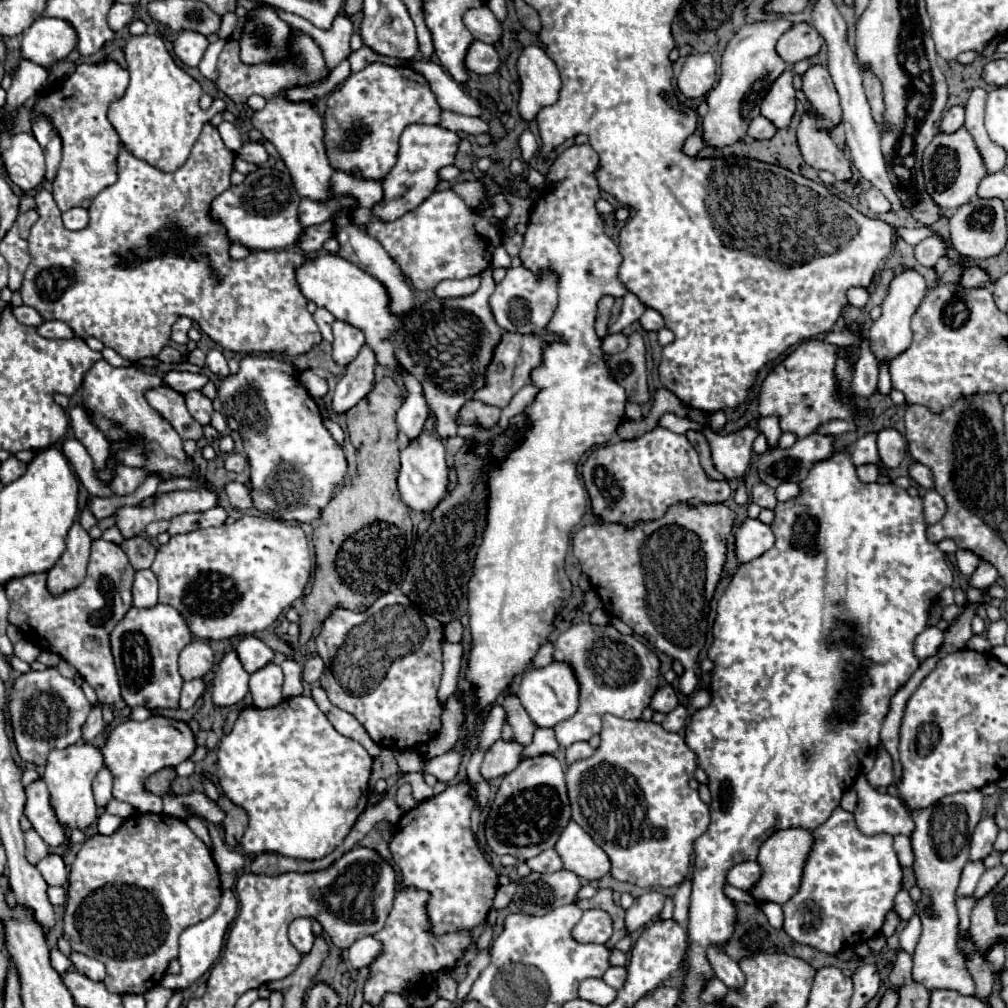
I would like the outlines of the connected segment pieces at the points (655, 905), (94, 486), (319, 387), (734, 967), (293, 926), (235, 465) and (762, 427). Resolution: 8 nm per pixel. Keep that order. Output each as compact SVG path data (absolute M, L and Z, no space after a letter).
M648 891L642 897L634 899L634 905L626 911L626 927L628 931L636 931L646 923L654 921L664 907L664 895L660 891Z
M78 439L64 441L62 451L68 457L68 461L74 465L74 471L76 471L78 479L82 481L82 485L88 489L90 495L104 497L104 499L112 497L112 491L104 483L100 483L100 479L96 477L94 465L92 465L92 457L90 457L90 453L86 451L86 447Z
M310 369L300 371L300 383L308 389L308 393L310 393L312 397L324 397L326 391L328 391L326 381L324 381L322 377L318 377L316 373L312 373Z
M720 947L708 949L708 959L714 967L716 977L732 991L742 991L744 987L744 973L736 961L732 961Z
M298 917L290 923L288 927L288 937L292 941L292 945L300 951L300 953L308 953L314 941L314 933L312 933L312 921L308 917Z
M230 453L230 455L226 457L226 469L228 469L228 471L240 473L240 471L244 471L244 467L246 467L246 457L244 457L244 455L240 455L240 453Z
M762 417L758 421L758 431L764 433L764 437L768 439L768 447L776 447L778 445L778 439L782 435L780 431L780 425L778 425L778 419L776 417Z

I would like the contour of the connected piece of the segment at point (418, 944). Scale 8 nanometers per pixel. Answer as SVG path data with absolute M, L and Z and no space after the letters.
M402 889L396 893L394 907L386 919L384 929L374 935L378 941L382 941L384 953L370 965L372 977L366 981L364 1001L370 1001L372 1005L380 1005L382 995L388 991L400 993L404 987L416 989L422 981L422 975L452 967L454 961L472 941L468 931L434 937L430 933L430 927L426 927L426 899L428 899L426 891L416 891L416 889Z

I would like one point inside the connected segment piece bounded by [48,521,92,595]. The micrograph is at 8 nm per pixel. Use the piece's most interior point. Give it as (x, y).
(70, 570)

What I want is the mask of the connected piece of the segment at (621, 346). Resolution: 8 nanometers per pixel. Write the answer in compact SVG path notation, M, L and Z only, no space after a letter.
M612 333L612 335L606 335L606 339L602 341L602 349L606 355L614 355L614 353L620 353L628 347L628 337L624 333Z

